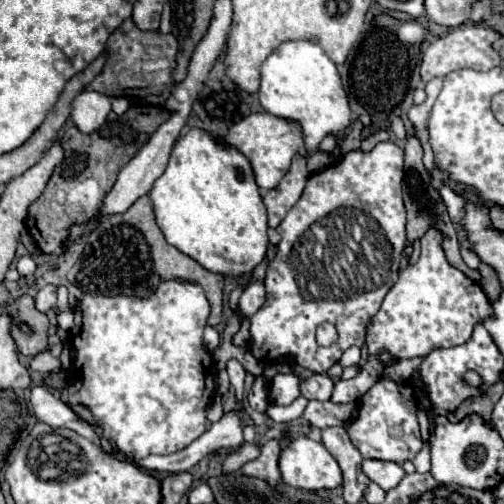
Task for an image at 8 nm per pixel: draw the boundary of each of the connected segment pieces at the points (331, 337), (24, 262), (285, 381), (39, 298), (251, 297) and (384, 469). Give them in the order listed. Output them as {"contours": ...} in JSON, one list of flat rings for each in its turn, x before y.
{"contours":[[[323,323,323,325,317,329,317,343,329,345,329,343,335,343,335,341,337,341,337,331,333,331,333,325]],[[25,255,25,257,21,257,19,259,19,263,17,263,17,271,19,271,19,275,21,277,27,277,31,283,29,285,35,285,35,263,33,263,33,259,29,257,29,255]],[[281,373,273,377,269,397,275,405,291,405,299,395,299,379,295,373]],[[45,285,37,295,35,295,35,309,41,313,47,313,53,309,57,303,57,287,55,285]],[[253,281,239,297,239,311,241,311,241,315,251,317,257,313,257,309,263,303,265,303,265,285,263,285,263,281]],[[375,459,363,461,363,473,365,473,373,483,377,483,383,491,389,491,389,489,397,487,399,481,405,477,405,471,401,469,399,463,375,461]]]}

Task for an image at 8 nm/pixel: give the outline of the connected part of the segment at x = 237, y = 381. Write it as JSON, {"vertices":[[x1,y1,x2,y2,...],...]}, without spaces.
{"vertices":[[229,359,229,361,227,361,227,373,229,373,231,385,233,385,233,389,235,389,235,395,237,395,237,399,241,401,241,399,243,399,245,369,243,369,243,365,241,365,237,359]]}

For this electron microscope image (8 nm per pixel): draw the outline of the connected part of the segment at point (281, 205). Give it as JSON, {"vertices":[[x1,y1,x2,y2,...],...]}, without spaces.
{"vertices":[[297,155,291,163,291,169,281,179,281,183,263,197,265,207,267,207,267,215,269,215,269,227,275,229,283,221,287,211,299,201,299,197,305,189,307,177,309,177,307,159]]}

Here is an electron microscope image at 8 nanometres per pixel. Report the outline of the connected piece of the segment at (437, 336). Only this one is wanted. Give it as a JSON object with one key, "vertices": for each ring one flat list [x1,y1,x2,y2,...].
{"vertices":[[429,229,421,239,419,261,399,273,399,279,385,295,379,313,367,325,369,359,365,369,349,381,335,383,331,395,333,403,351,403,369,391,383,373,381,363,375,359,381,351,389,351,397,359,411,359,429,355,437,347,455,347,465,343,471,337,475,323,485,321,489,315,493,315,493,309,483,289,447,263,445,253,441,251,441,233]]}

